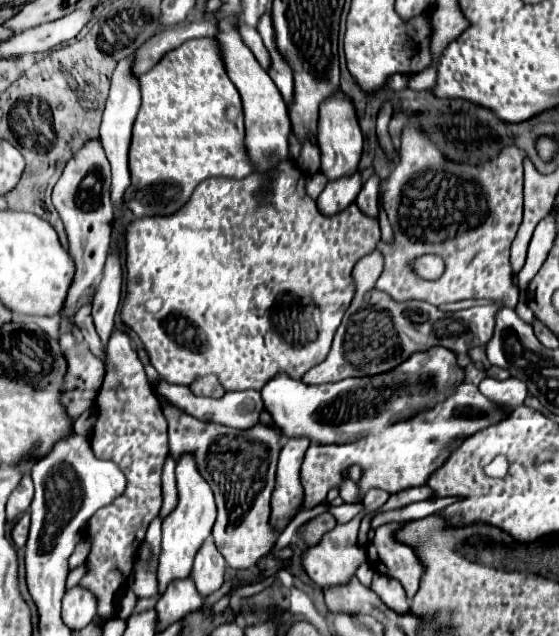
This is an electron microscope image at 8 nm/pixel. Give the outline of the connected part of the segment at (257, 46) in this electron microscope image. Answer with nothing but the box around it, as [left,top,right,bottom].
[237,22,269,70]

